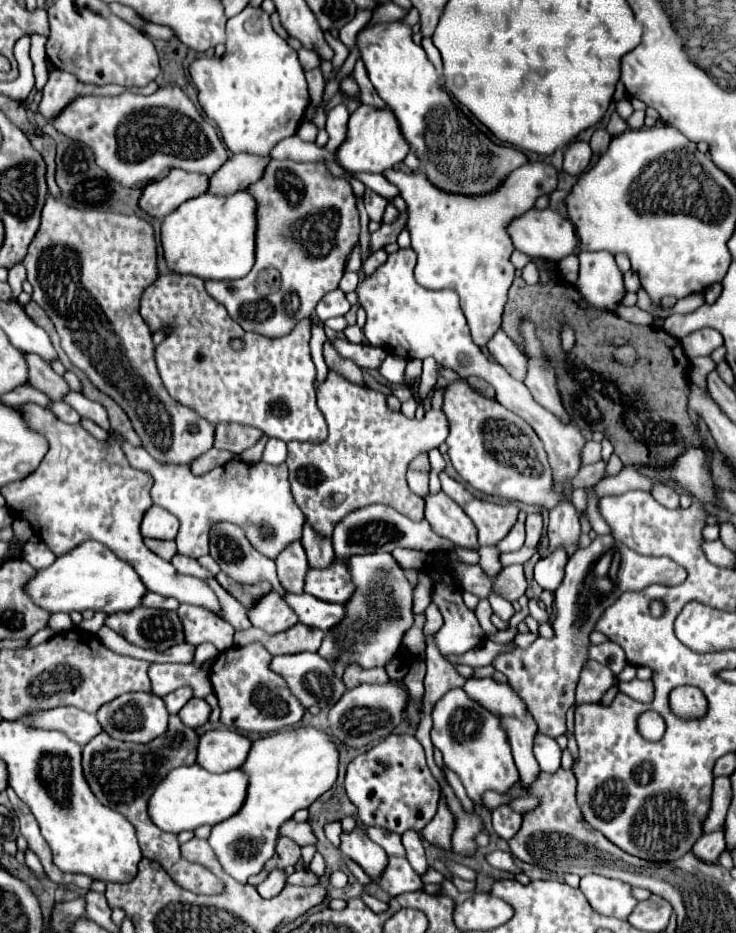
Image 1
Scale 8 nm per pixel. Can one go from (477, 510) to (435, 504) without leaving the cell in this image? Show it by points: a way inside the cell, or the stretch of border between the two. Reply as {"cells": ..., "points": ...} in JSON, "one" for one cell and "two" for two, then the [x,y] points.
{"cells":"two","points":[[441,492],[444,492],[450,499],[453,499],[474,522],[481,546]]}

